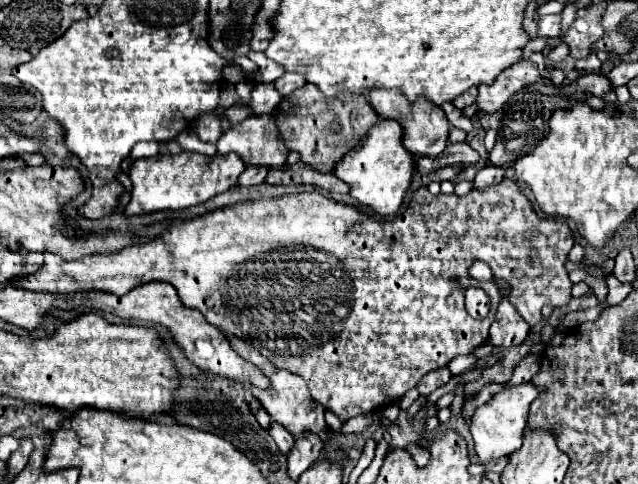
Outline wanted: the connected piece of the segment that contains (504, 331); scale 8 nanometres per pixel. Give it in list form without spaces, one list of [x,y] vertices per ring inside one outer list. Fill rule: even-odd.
[[[496,280],[500,287],[502,300],[497,308],[497,320],[491,326],[489,342],[497,348],[511,348],[521,344],[529,334],[529,324],[519,316],[515,307],[509,302],[507,295],[510,285],[506,280]]]

